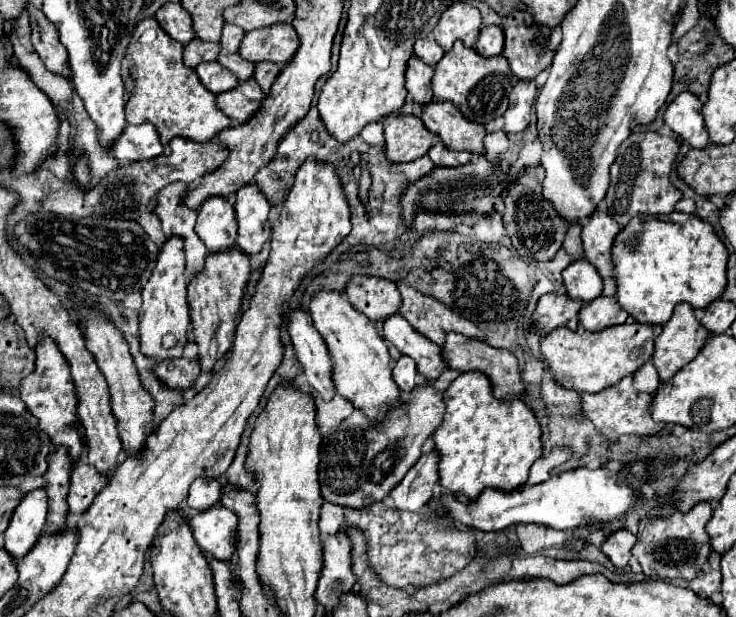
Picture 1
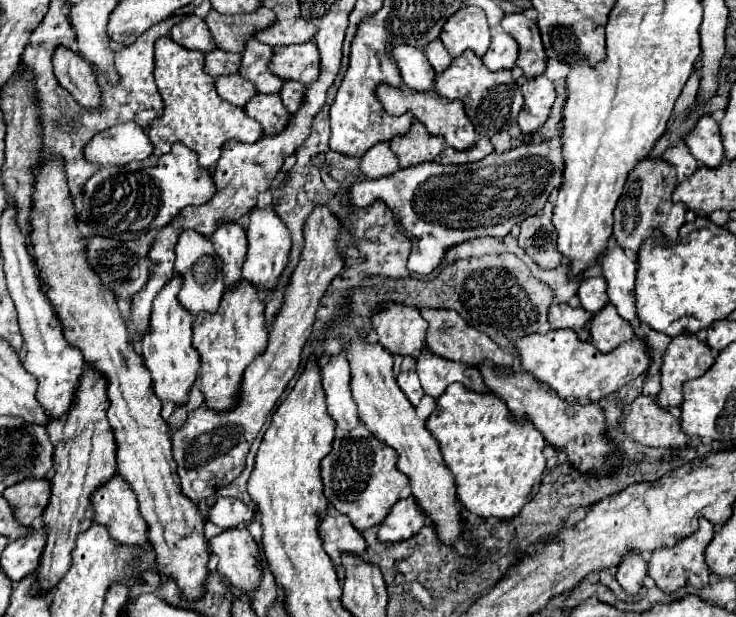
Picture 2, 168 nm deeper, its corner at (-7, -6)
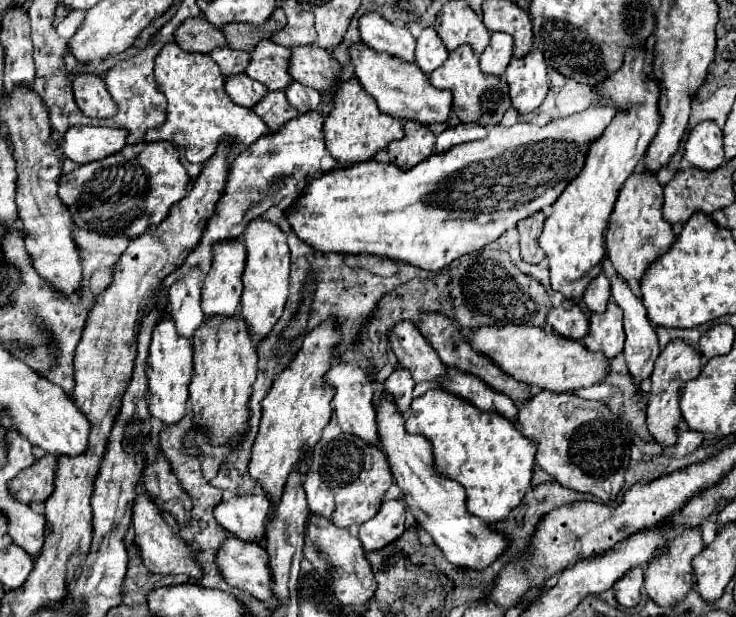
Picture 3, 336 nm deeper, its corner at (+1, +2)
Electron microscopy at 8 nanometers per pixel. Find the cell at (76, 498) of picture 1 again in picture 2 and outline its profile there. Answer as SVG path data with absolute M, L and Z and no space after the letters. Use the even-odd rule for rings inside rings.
M114 474L108 482L104 482L104 486L100 486L92 494L92 508L94 508L94 522L108 526L110 534L118 542L128 544L128 546L138 546L138 548L148 546L148 526L146 526L142 514L138 512L136 494L132 492L132 488L124 482L124 478L120 474Z

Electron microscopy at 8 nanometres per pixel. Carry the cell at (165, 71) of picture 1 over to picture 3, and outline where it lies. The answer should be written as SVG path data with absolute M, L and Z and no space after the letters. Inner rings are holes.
M166 44L162 48L160 56L156 58L154 76L156 76L156 82L160 86L160 90L164 92L164 96L168 100L168 118L160 128L154 128L146 134L146 142L168 140L168 142L184 148L184 156L186 156L188 162L204 164L216 154L216 148L222 140L230 140L238 150L246 150L258 138L270 134L268 126L264 124L264 120L260 120L260 116L256 116L254 110L238 106L230 100L230 96L226 96L226 90L224 90L226 76L222 76L220 68L214 64L214 60L208 54L192 54L192 52L184 52L176 44Z

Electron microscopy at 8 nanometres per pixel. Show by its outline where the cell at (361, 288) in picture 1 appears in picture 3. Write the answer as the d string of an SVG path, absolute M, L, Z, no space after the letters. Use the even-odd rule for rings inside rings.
M400 322L390 332L390 346L402 368L410 370L416 384L438 382L446 376L446 366L434 348L424 340L412 322Z

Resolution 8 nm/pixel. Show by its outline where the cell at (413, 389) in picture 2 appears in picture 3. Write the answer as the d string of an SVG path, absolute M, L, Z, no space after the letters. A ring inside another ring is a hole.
M404 368L396 370L384 382L384 392L392 398L398 412L404 414L410 408L406 430L410 434L424 434L424 438L430 440L436 472L464 486L468 512L488 522L504 520L510 510L520 504L530 486L536 444L522 436L522 432L510 420L504 420L504 416L480 412L476 406L442 388L432 388L420 398L414 398L412 390L414 380Z

